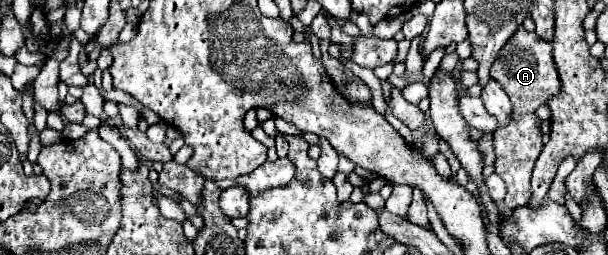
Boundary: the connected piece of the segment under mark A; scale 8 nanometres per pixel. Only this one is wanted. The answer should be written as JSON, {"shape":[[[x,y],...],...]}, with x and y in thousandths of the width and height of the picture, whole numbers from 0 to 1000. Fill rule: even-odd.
{"shape":[[[855,110],[822,196],[816,243],[806,267],[806,306],[822,322],[842,392],[839,478],[813,518],[813,596],[816,596],[813,651],[816,682],[832,714],[836,753],[829,800],[836,816],[852,816],[868,800],[872,690],[878,667],[878,635],[891,596],[891,518],[885,494],[888,463],[882,455],[882,431],[921,353],[918,275],[908,235],[908,173]]]}

